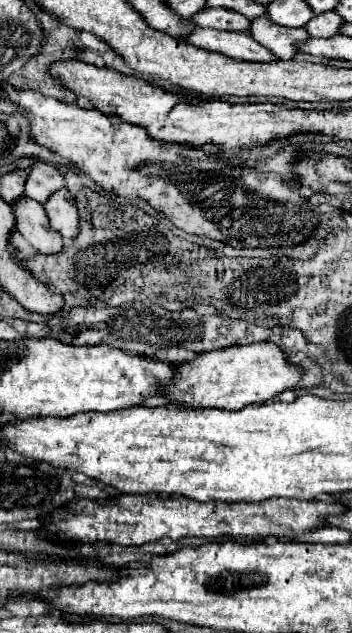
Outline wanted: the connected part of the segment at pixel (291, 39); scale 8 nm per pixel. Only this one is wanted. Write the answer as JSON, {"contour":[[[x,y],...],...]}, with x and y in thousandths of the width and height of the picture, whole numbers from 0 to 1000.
{"contour":[[[750,27],[716,30],[705,52],[739,71],[767,77],[778,84],[778,90],[790,90],[790,93],[830,93],[835,84],[841,84],[841,68],[875,62],[875,55],[858,46],[795,43],[795,39],[773,36]]]}

